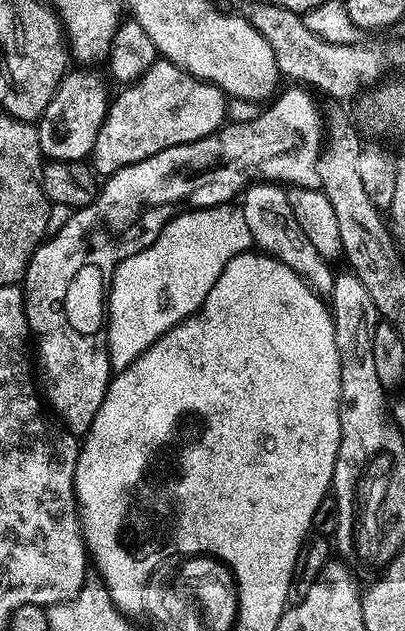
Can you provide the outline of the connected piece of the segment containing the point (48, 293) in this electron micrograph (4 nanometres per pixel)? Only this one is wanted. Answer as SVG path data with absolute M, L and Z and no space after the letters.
M299 84L292 85L290 88L292 90L285 91L283 95L280 93L278 97L270 103L272 106L269 107L268 110L266 110L266 108L260 109L259 115L253 120L224 124L220 126L218 130L214 130L209 136L205 136L201 140L193 140L185 144L177 144L173 148L165 148L161 152L157 152L157 156L149 156L137 164L129 164L125 168L118 170L115 174L110 175L110 177L102 183L97 198L87 207L81 207L72 212L65 226L56 232L56 234L50 235L46 240L40 242L38 248L33 252L33 256L29 260L27 271L21 283L23 307L25 308L25 316L27 317L27 329L33 335L34 345L35 342L39 345L37 366L38 369L39 366L43 369L44 387L42 386L42 389L45 391L46 401L49 403L49 406L49 401L51 401L52 408L59 413L60 419L58 418L58 421L62 423L70 434L82 436L89 432L89 428L93 424L93 416L97 416L97 408L101 408L101 400L105 400L107 385L111 383L113 377L111 351L107 349L107 295L109 293L111 277L115 275L115 269L117 269L121 260L125 260L145 248L149 248L149 244L153 244L153 240L157 240L161 228L165 228L165 224L170 218L175 217L177 212L182 212L188 208L222 206L230 203L232 200L238 199L248 186L258 183L260 180L272 184L286 184L288 187L298 188L300 190L319 189L321 176L317 172L317 164L319 163L320 149L325 141L325 123L321 117L320 107L315 107L314 100L307 95L310 93Z

